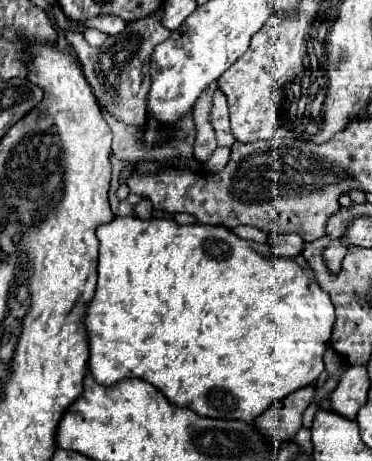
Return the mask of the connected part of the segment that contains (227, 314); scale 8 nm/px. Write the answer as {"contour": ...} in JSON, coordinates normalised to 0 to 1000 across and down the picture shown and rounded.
{"contour":[[[312,471],[306,479],[263,492],[269,523],[269,588],[263,588],[263,623],[247,657],[237,662],[231,705],[242,735],[242,800],[253,822],[269,835],[301,835],[333,818],[376,818],[430,844],[446,866],[478,883],[505,883],[538,905],[570,909],[645,909],[683,913],[694,900],[715,892],[731,874],[774,861],[785,848],[844,835],[860,809],[871,805],[866,770],[882,753],[892,714],[898,714],[898,679],[892,653],[882,636],[844,610],[844,592],[833,584],[812,584],[790,562],[747,557],[731,549],[688,549],[677,527],[645,518],[608,492],[570,488],[478,488],[468,475],[406,473],[398,479],[371,471]]]}

